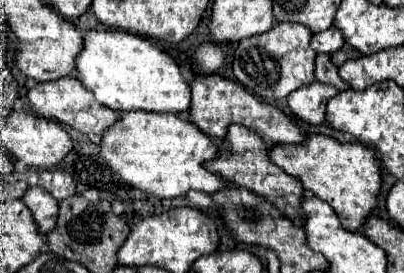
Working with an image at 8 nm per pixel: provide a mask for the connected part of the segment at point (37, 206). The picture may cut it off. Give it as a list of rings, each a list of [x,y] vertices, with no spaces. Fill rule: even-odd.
[[[30,187],[26,191],[26,195],[22,197],[22,201],[32,211],[42,235],[46,235],[48,231],[52,231],[56,227],[58,201],[48,191],[44,191],[42,187]]]

